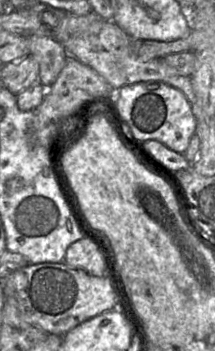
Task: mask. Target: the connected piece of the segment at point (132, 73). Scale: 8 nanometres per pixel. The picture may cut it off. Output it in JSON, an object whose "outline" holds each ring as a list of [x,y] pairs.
{"outline":[[[107,21],[107,25],[102,27],[98,34],[82,37],[70,36],[63,41],[55,40],[65,48],[68,54],[74,56],[81,63],[91,67],[101,75],[114,90],[119,90],[125,85],[138,82],[157,81],[180,90],[188,99],[191,107],[196,102],[191,77],[178,75],[162,59],[156,58],[145,62],[139,60],[131,49],[132,37],[114,21]]]}

